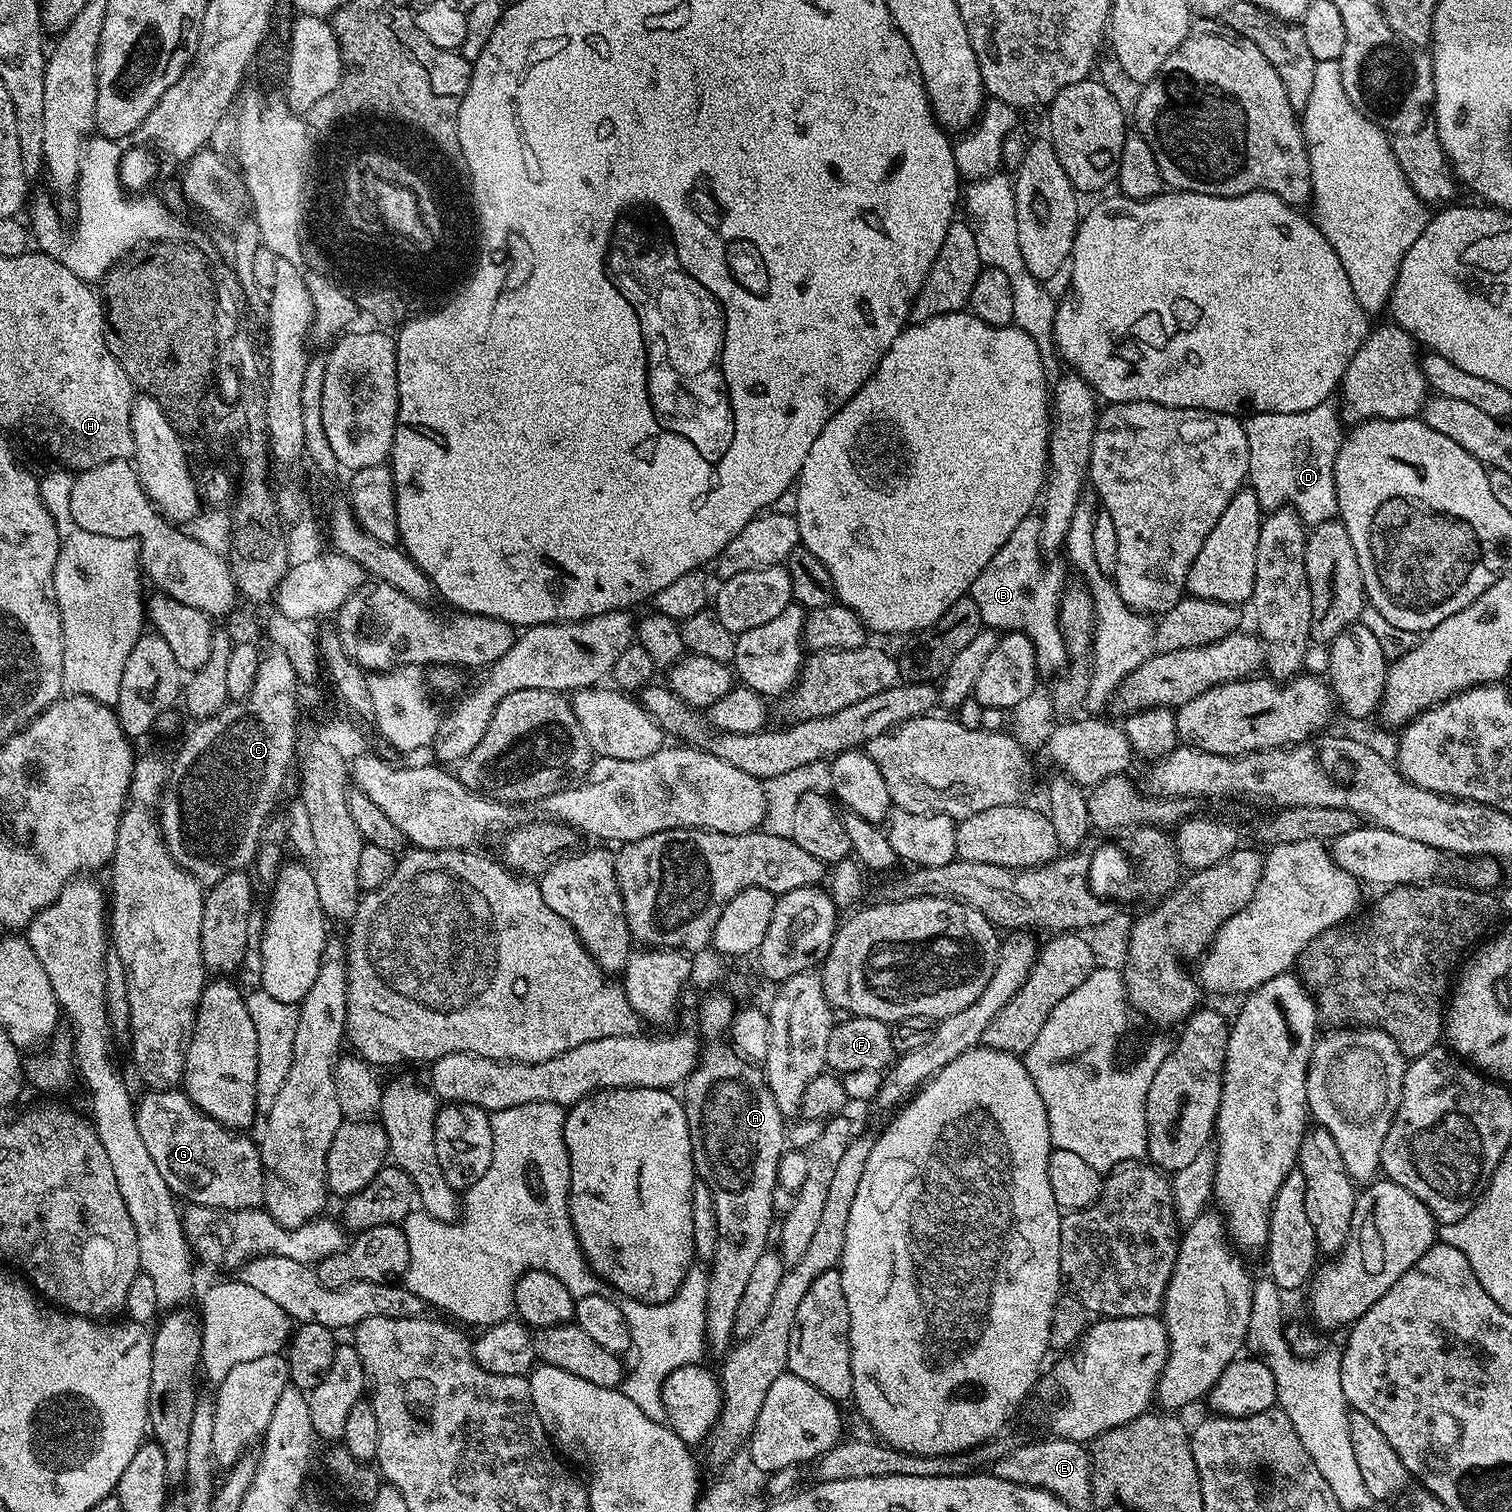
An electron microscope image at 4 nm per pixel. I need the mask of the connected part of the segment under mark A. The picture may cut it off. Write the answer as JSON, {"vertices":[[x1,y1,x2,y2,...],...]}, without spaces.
{"vertices":[[705,1043,699,1064,682,1085,682,1103,692,1143,692,1165,696,1168,697,1177,714,1198,714,1210,718,1218,720,1240,714,1246,708,1272,704,1338,707,1351,719,1354,727,1353,733,1343,734,1314,738,1311,738,1302,742,1302,742,1294,746,1291,754,1265,769,1247,768,1231,774,1228,772,1203,776,1200,776,1175,780,1172,780,1155,786,1149,786,1118,778,1110,774,1094,770,1094,763,1071,753,1061,736,1055,735,1048,724,1044]]}

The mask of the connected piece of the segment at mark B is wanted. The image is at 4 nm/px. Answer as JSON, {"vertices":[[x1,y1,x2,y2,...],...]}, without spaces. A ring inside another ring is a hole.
{"vertices":[[1035,515,1027,516,1022,522,1018,522,1018,527,1014,529,1014,534,1006,538,1006,546,986,562,986,570,978,574,972,583,971,597,974,602,978,602,978,610,982,614,985,625,992,630,1011,630,1014,632,1024,632,1026,638,1034,646,1036,655,1036,670,1041,677,1052,676,1056,672,1056,667,1066,660,1066,645,1062,639,1062,633,1058,627,1058,609,1060,607,1060,593,1065,587,1064,572,1058,565,1052,564,1049,568,1044,568,1040,551,1040,521]]}

